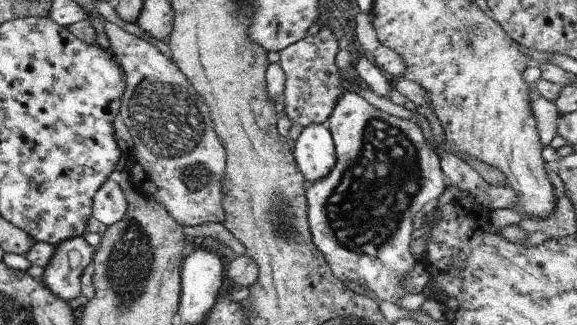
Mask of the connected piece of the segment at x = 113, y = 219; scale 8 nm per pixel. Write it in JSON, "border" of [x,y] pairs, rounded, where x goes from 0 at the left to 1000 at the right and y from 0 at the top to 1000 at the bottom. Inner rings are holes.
{"border":[[[201,542],[180,557],[161,606],[161,665],[185,698],[205,686],[222,643],[217,594],[208,582]]]}

